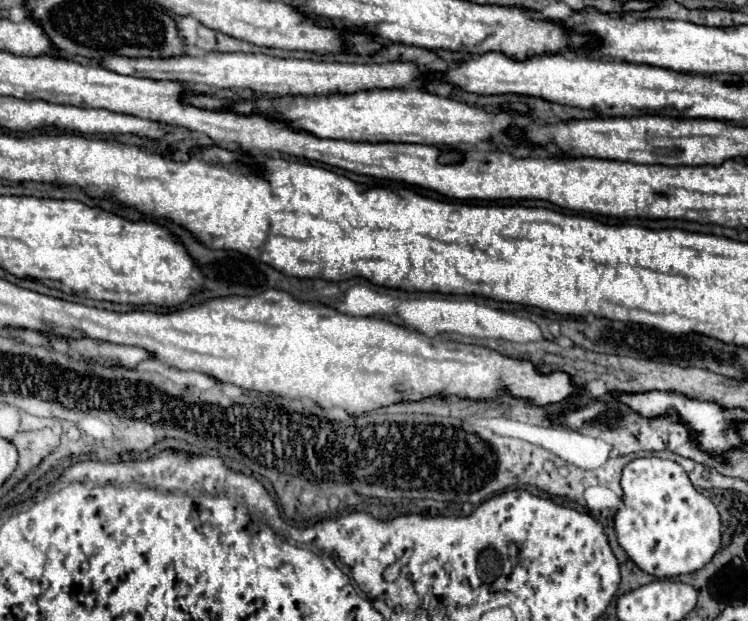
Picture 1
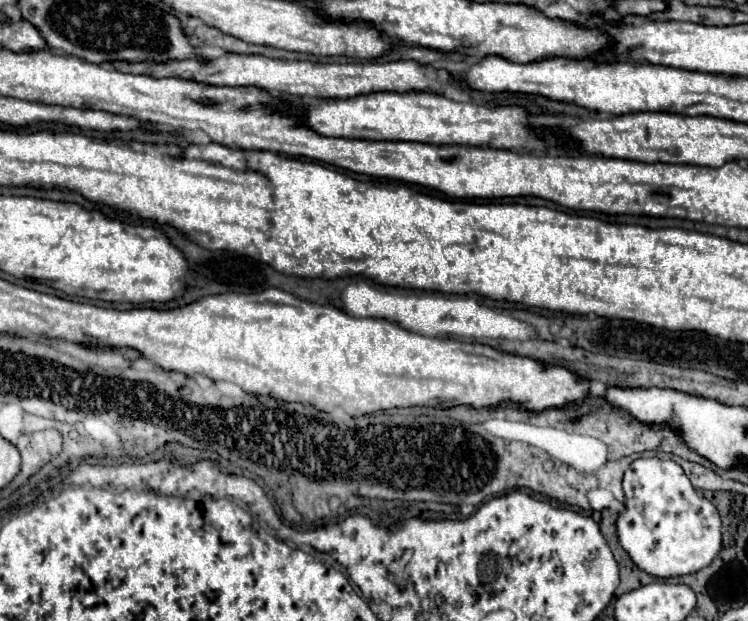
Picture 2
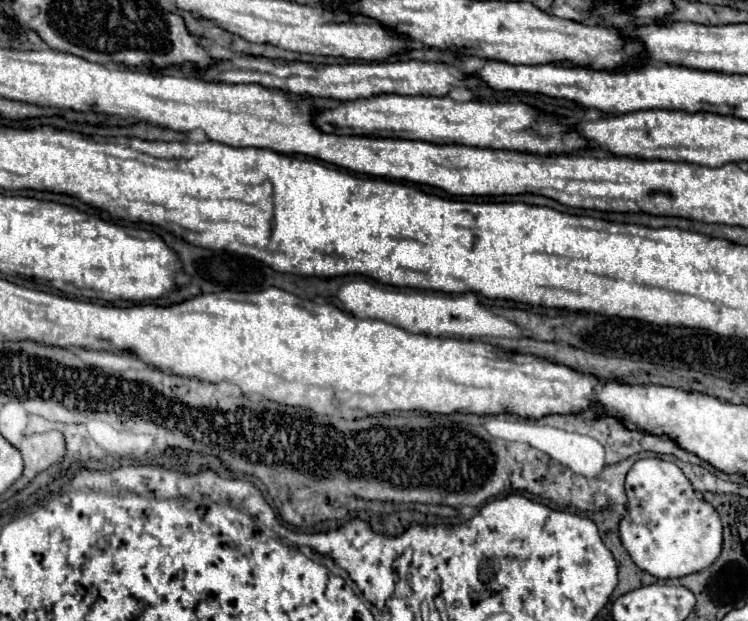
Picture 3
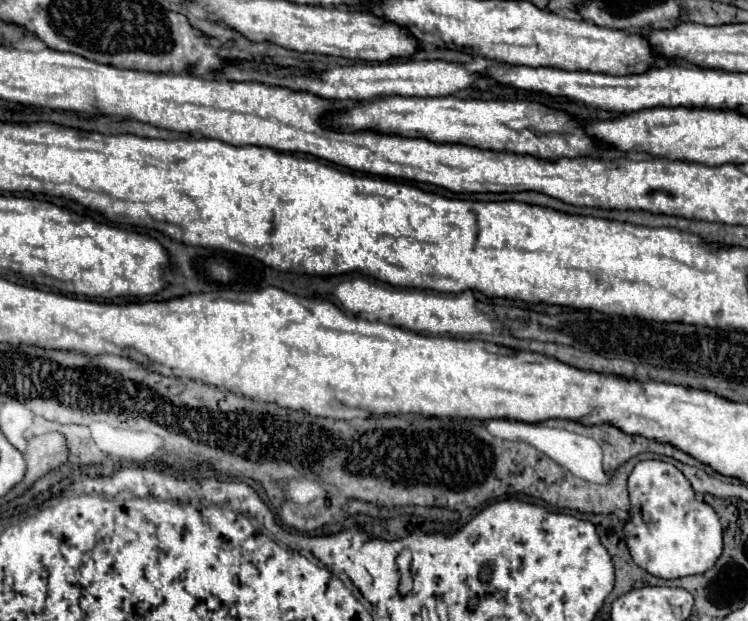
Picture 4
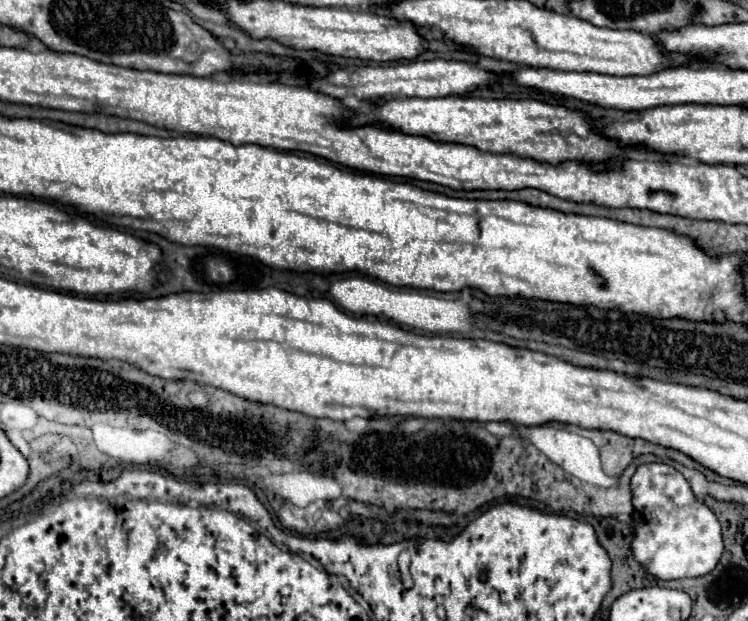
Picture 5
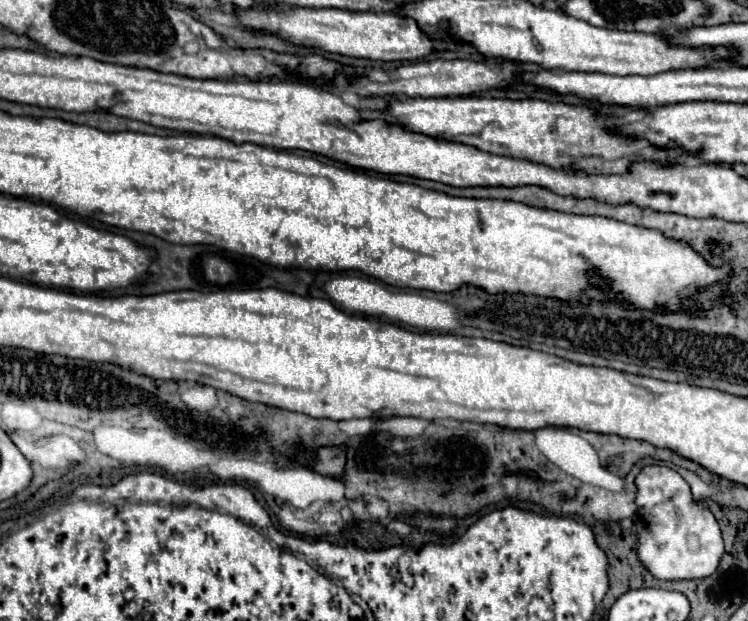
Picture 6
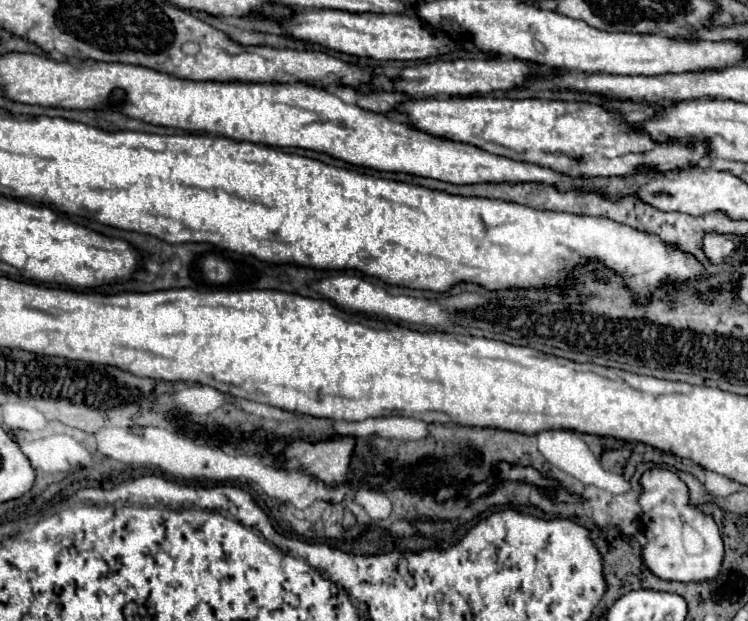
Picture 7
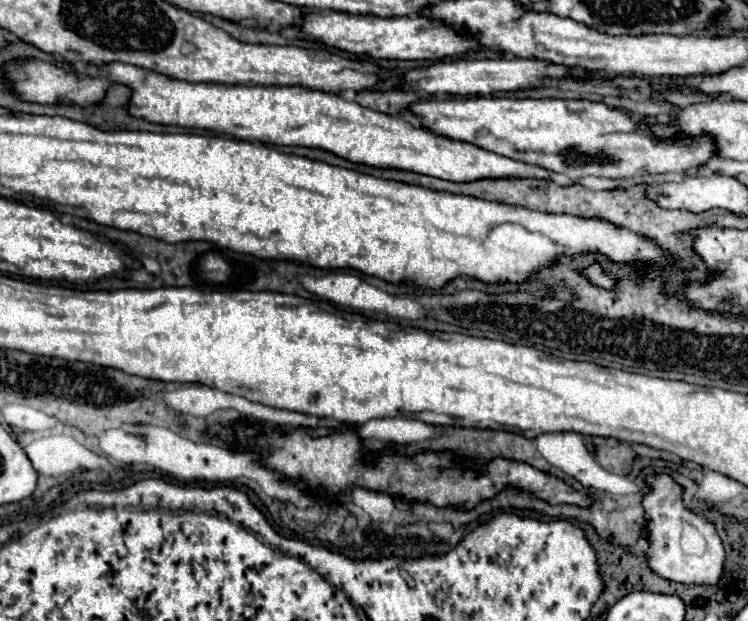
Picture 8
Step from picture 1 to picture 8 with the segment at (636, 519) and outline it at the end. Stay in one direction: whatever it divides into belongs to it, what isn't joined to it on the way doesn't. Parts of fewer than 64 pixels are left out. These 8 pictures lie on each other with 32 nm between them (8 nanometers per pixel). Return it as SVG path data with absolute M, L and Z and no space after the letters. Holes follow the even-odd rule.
M668 474L650 476L648 482L652 484L652 490L644 496L642 504L646 508L648 530L650 530L648 534L650 568L658 576L672 582L708 584L708 586L718 584L724 572L726 558L714 524L684 506L682 488Z

